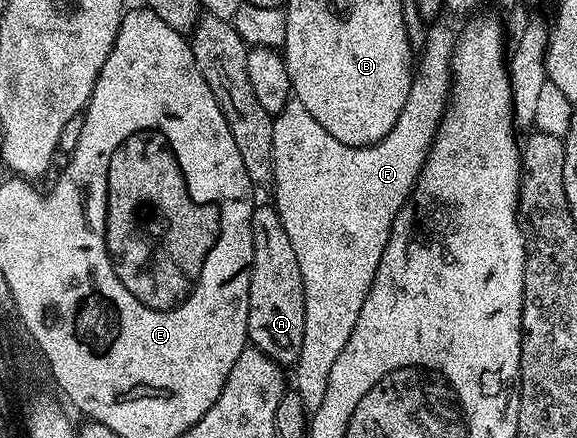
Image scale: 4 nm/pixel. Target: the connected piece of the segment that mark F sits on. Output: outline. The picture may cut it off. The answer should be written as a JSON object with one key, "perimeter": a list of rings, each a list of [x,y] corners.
{"perimeter":[[[432,23],[425,36],[425,46],[418,53],[413,68],[409,98],[405,98],[405,110],[397,118],[393,130],[376,144],[364,148],[345,146],[337,142],[305,106],[294,98],[274,117],[273,124],[273,206],[279,215],[289,242],[293,242],[293,251],[297,253],[297,266],[301,266],[301,282],[305,290],[305,342],[301,354],[293,365],[295,384],[293,391],[305,402],[308,413],[314,414],[317,406],[325,398],[325,389],[329,386],[329,373],[333,362],[337,362],[353,326],[357,326],[357,314],[365,306],[369,286],[381,266],[381,254],[389,242],[391,227],[395,225],[397,214],[411,197],[417,178],[423,169],[425,158],[439,129],[443,110],[447,107],[451,90],[451,59],[455,53],[456,29],[447,24]]]}

